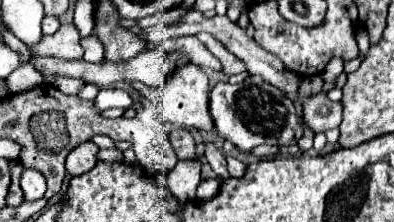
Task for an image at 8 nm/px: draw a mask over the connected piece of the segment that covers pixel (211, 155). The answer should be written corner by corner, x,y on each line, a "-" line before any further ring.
204,142
204,158
220,178
228,178
224,154
214,146
214,142

